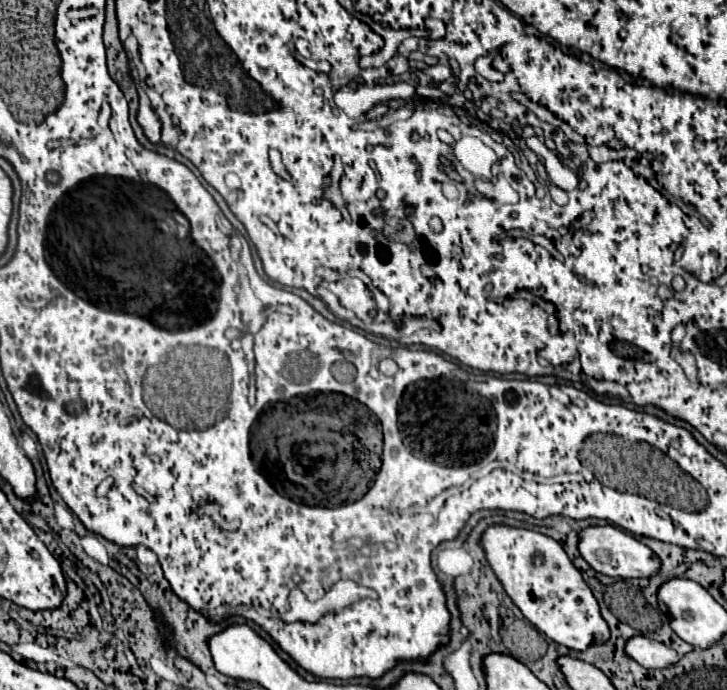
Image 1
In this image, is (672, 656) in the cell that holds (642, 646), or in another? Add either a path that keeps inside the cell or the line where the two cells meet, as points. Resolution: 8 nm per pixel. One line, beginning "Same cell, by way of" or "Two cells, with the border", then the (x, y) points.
Same cell, by way of (657, 651)

